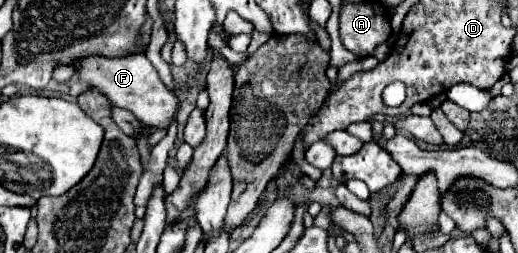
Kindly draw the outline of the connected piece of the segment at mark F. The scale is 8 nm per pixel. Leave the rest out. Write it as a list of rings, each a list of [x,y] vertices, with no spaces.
[[[130,54],[124,58],[88,58],[88,62],[80,62],[80,66],[76,66],[76,72],[90,86],[104,90],[104,96],[108,96],[114,106],[130,110],[140,122],[150,128],[168,130],[180,110],[178,96],[164,86],[156,68],[144,54]]]

